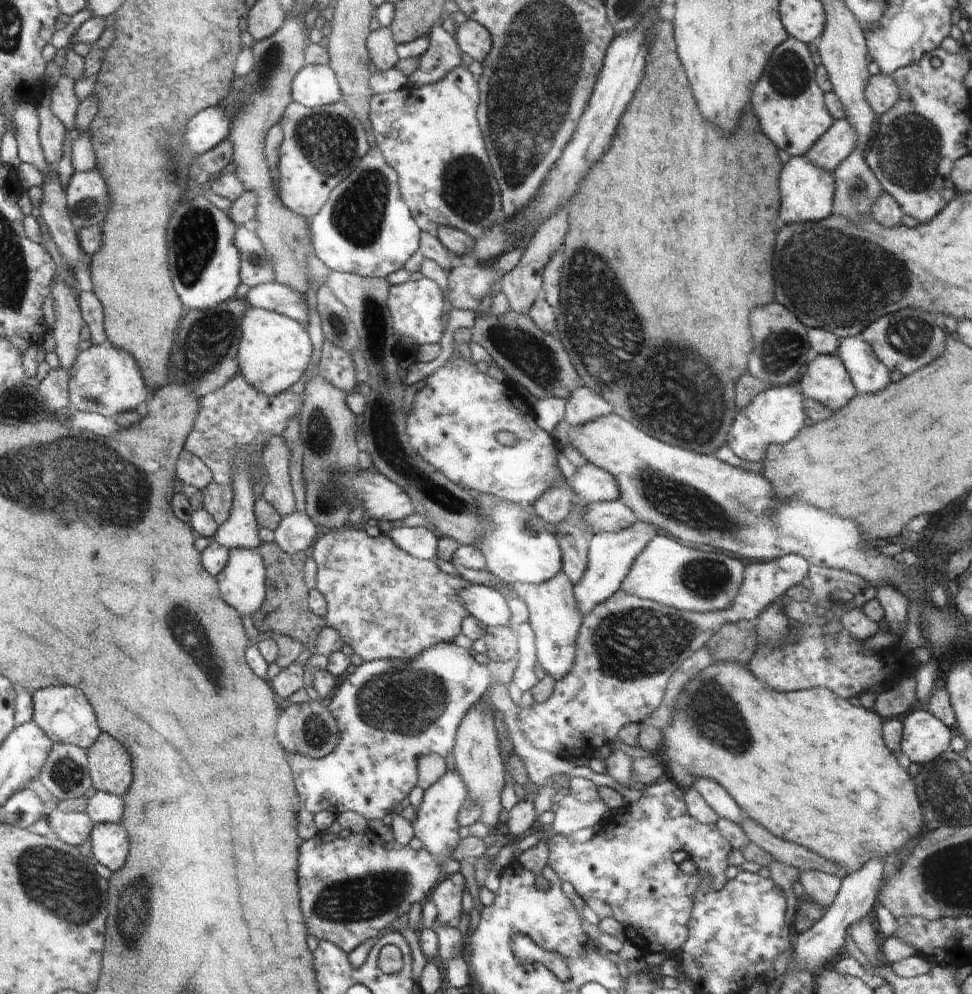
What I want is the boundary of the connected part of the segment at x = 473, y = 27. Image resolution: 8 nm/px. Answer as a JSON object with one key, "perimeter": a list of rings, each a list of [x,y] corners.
{"perimeter":[[[472,19],[457,25],[455,39],[462,52],[481,63],[488,57],[493,45],[493,38],[487,27]]]}

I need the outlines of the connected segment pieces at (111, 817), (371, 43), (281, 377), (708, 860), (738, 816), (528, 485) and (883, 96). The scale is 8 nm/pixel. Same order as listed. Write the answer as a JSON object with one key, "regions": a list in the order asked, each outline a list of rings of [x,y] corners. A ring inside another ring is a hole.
{"regions":[[[[95,791],[88,798],[85,811],[95,824],[120,823],[124,814],[123,799],[112,793]]],[[[381,26],[371,32],[371,36],[368,37],[368,50],[371,51],[372,62],[378,71],[396,66],[399,60],[396,45],[390,27]]],[[[252,307],[243,318],[243,340],[239,342],[240,374],[265,395],[277,395],[290,390],[302,378],[310,364],[312,342],[306,328],[296,319],[276,311]]],[[[665,777],[643,788],[638,802],[626,806],[626,811],[620,816],[610,815],[589,841],[573,842],[566,835],[554,834],[547,842],[547,864],[556,870],[560,878],[570,882],[584,901],[596,898],[608,904],[613,910],[613,918],[623,926],[626,938],[638,946],[643,956],[651,952],[679,953],[688,938],[693,896],[699,890],[701,881],[709,877],[709,886],[715,891],[719,891],[727,881],[724,873],[729,865],[726,856],[732,847],[722,837],[716,824],[698,822],[688,814],[684,795],[684,790],[674,780]],[[678,850],[684,850],[693,859],[697,875],[687,876],[680,871],[672,859],[672,854]]],[[[705,778],[693,779],[692,786],[702,798],[717,812],[718,816],[740,825],[746,818],[745,812],[717,782]]],[[[456,352],[451,353],[451,358],[444,361],[415,392],[407,414],[407,433],[409,443],[416,452],[436,470],[462,488],[472,488],[482,495],[491,494],[527,506],[538,500],[552,485],[566,481],[557,464],[561,446],[552,435],[538,426],[527,394],[520,394],[509,381],[499,382],[489,372],[481,372],[475,361],[470,362]],[[498,432],[514,434],[518,437],[518,444],[502,444],[496,437]]],[[[882,73],[869,75],[864,96],[875,112],[876,118],[878,118],[896,104],[899,97],[899,88],[894,82],[893,75]]]]}

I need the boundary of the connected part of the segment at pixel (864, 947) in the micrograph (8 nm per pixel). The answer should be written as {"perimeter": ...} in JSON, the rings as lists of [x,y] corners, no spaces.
{"perimeter":[[[865,919],[857,920],[850,926],[850,938],[856,944],[858,950],[867,956],[867,964],[865,968],[868,972],[882,965],[877,958],[880,950],[880,934],[869,922]]]}

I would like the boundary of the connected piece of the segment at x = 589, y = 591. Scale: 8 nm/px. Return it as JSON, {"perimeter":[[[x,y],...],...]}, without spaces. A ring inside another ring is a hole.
{"perimeter":[[[636,521],[632,526],[622,529],[617,533],[601,532],[589,535],[589,547],[587,550],[588,564],[586,572],[582,575],[580,582],[575,583],[575,594],[582,610],[586,616],[596,605],[606,602],[618,589],[637,554],[652,540],[658,529],[644,521]]]}

